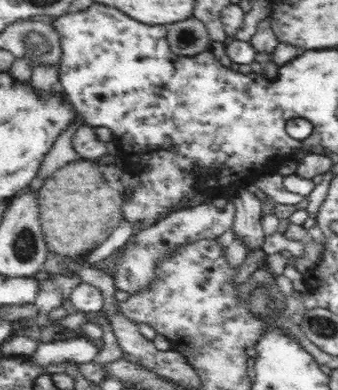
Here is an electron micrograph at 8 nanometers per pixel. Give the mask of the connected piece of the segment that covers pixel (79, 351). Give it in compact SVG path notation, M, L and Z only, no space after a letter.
M73 338L58 340L53 343L43 343L28 357L38 364L57 364L69 362L74 364L91 362L100 350L96 348L93 341L88 338Z

